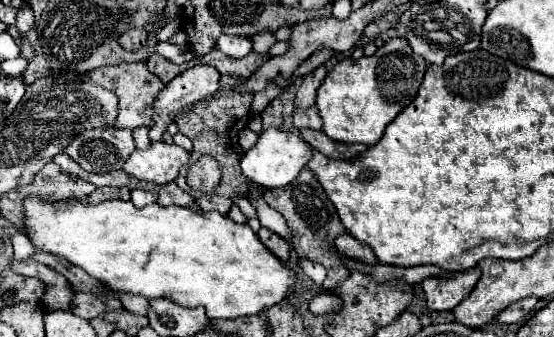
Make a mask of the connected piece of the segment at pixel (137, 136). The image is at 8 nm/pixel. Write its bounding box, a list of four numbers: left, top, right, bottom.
[133,127,151,149]

